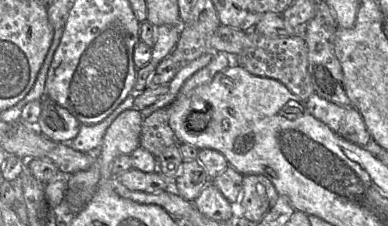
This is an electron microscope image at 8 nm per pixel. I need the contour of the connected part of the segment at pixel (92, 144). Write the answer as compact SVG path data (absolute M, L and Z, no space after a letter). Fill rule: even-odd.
M135 94L129 95L109 116L96 124L81 124L77 136L72 141L63 142L74 150L83 153L99 151L106 129L111 122L123 111L133 108Z

